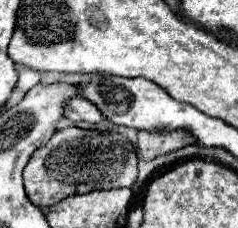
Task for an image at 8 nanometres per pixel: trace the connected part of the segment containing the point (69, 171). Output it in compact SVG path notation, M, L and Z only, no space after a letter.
M65 128L33 152L23 170L27 198L41 210L49 210L71 194L87 194L93 190L131 188L137 180L137 154L127 138L113 132L97 132L83 128Z

